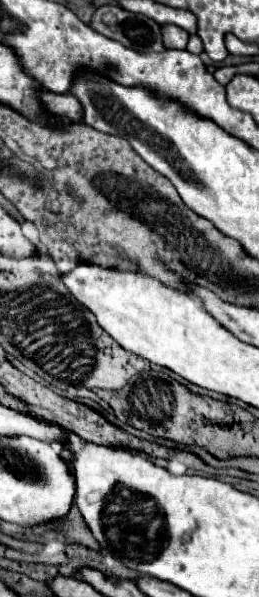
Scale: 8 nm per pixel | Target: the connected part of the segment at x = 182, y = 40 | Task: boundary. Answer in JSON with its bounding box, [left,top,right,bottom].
[161,25,189,49]

